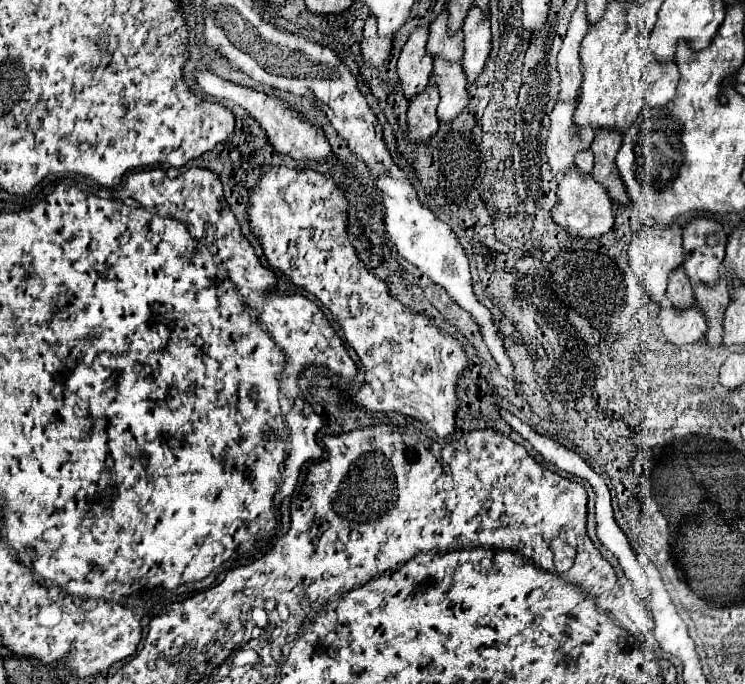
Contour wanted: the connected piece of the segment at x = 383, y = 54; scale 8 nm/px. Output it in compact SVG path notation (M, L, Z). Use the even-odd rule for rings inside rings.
M370 16L364 24L364 36L360 42L360 54L364 58L364 64L368 68L380 68L390 56L390 48L392 48L392 38L380 40L380 36L376 34L374 16Z

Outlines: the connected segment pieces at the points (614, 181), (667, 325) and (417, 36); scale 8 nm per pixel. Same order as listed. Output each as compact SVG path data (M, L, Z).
M596 132L596 138L592 142L592 152L594 152L592 176L598 184L606 188L612 202L616 202L618 206L630 206L630 198L624 190L624 184L616 168L616 154L620 146L622 146L620 132Z
M662 308L658 314L658 326L668 342L676 346L694 344L706 332L706 320L698 316L698 308L688 308L686 312L674 312L674 308Z
M416 28L400 52L398 78L406 100L412 100L420 92L424 92L424 88L430 82L432 60L430 56L426 56L424 48L426 40L428 40L428 28Z

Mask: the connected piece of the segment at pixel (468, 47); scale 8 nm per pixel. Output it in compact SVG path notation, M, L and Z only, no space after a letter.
M470 8L464 20L464 58L462 68L468 82L476 82L490 54L490 20L482 20L480 8Z

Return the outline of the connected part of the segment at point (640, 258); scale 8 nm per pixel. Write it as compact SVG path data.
M644 226L632 240L628 248L628 260L632 272L640 278L640 282L646 286L654 302L662 302L666 296L668 288L668 276L674 268L680 268L684 260L682 252L682 228L670 226L670 228L660 228L660 226Z

